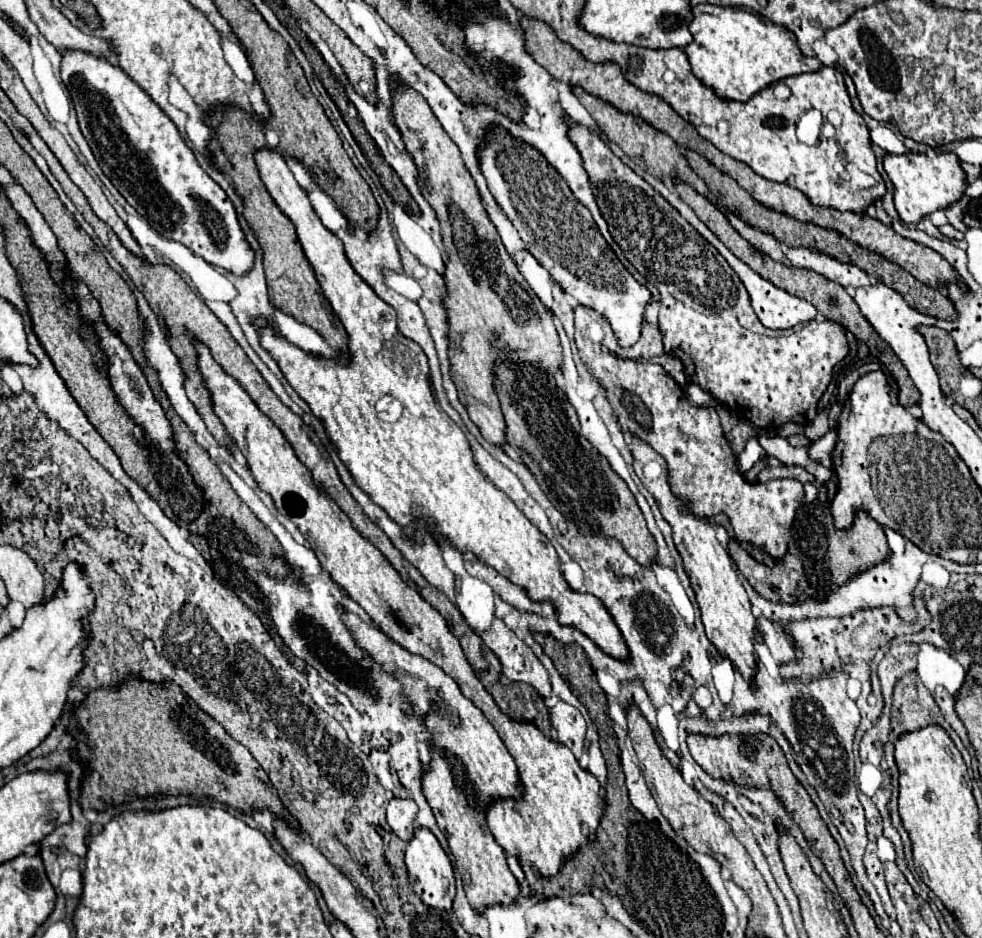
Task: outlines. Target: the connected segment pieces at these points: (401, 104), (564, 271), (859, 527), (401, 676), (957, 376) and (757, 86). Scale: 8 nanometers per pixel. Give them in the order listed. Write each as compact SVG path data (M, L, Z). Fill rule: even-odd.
M392 79L392 121L396 123L404 147L408 155L412 155L412 161L416 163L418 169L418 183L422 189L424 199L430 203L430 207L436 211L436 217L440 221L442 229L442 241L444 241L444 251L448 255L446 259L446 269L444 269L444 307L448 313L448 325L450 325L450 347L448 347L448 357L450 357L450 375L452 381L456 383L458 397L468 409L470 419L476 423L480 429L482 437L492 443L492 445L502 445L504 443L504 419L500 411L498 397L494 393L494 375L492 367L494 361L500 359L510 359L516 363L530 361L534 365L542 365L546 371L554 373L562 365L562 349L558 341L558 333L552 321L550 311L544 307L544 303L538 299L538 295L532 291L532 287L526 283L522 273L518 271L516 263L508 255L506 247L502 245L502 239L498 235L498 229L492 225L484 203L478 195L476 183L470 177L460 151L456 143L446 135L442 125L438 123L436 115L424 103L424 97L418 91L412 91L412 87L406 87L402 81Z
M488 125L478 159L490 193L538 263L580 305L602 313L610 321L622 347L634 345L640 337L644 305L650 301L650 291L636 283L626 271L600 235L590 211L572 195L564 177L544 159L544 155L540 155L540 151L528 147L522 139L512 137L500 125Z
M832 475L826 483L828 499L826 503L814 501L812 505L802 505L798 509L798 515L794 519L792 537L788 543L788 551L784 559L776 561L774 567L766 567L764 563L758 563L752 559L736 539L728 541L728 553L736 561L738 571L750 581L750 585L770 601L794 601L804 597L824 597L834 587L846 583L852 575L866 569L872 563L882 561L888 555L888 545L882 527L866 513L856 511L854 523L850 529L838 529L834 527L834 519L830 513L830 503L838 491L838 479Z
M352 611L342 613L342 623L352 633L354 643L364 649L372 661L382 665L386 673L398 679L404 697L412 703L414 713L422 717L424 727L432 735L432 759L428 765L422 765L422 791L434 811L438 827L446 833L470 905L476 911L482 911L488 905L512 903L520 893L518 881L514 881L514 875L506 863L506 853L488 831L484 819L484 807L488 801L522 795L518 769L512 755L484 713L464 697L456 681L440 667L420 655L408 653Z
M922 325L922 327L918 327L918 331L924 335L926 345L930 349L930 361L940 377L940 387L950 397L952 389L958 389L962 373L966 371L958 359L956 345L954 345L952 337L940 327Z
M702 3L692 7L692 13L694 21L690 23L690 33L694 41L684 47L684 53L688 55L694 75L722 99L748 101L784 77L816 71L822 65L816 57L802 55L792 31L762 19L754 11Z

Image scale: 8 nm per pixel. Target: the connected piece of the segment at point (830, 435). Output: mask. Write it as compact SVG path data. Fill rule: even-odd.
M830 429L826 435L822 435L818 441L810 443L808 447L808 455L812 461L832 469L832 451L836 447L836 431Z

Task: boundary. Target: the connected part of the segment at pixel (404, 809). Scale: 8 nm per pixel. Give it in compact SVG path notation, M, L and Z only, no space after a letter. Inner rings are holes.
M394 797L388 803L388 811L386 811L386 819L390 829L402 839L408 841L414 835L414 819L416 819L416 803L412 799L400 799Z

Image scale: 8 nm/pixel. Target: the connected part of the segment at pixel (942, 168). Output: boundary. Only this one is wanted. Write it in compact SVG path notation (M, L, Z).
M922 153L886 155L884 171L894 183L894 207L904 223L916 223L936 209L950 207L966 189L966 173L962 171L958 157L952 153L940 153L932 157Z

